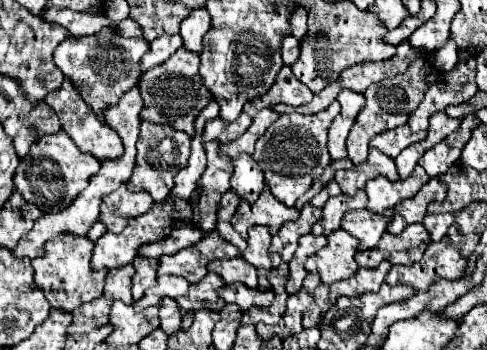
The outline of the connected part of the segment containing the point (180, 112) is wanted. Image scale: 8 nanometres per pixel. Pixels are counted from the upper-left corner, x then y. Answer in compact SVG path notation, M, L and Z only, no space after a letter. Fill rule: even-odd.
M179 48L177 54L173 54L167 62L147 70L139 80L139 92L143 98L143 110L139 114L141 120L173 126L189 136L195 134L193 124L195 124L197 114L207 106L207 104L199 104L199 102L201 100L209 102L213 98L211 92L205 88L203 78L199 74L199 54L195 54L187 48Z

